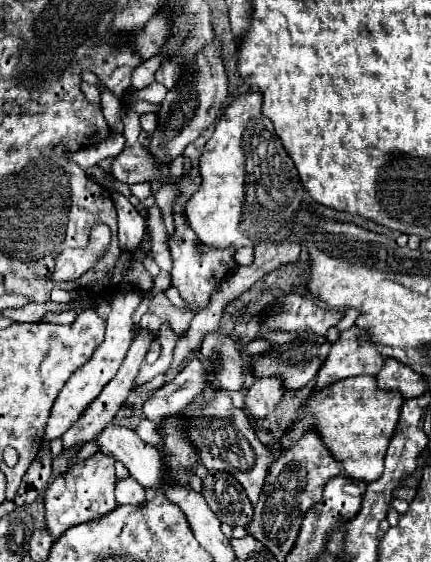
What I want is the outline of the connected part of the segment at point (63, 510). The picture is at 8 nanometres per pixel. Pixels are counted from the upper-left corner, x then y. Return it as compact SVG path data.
M95 453L83 463L77 463L75 469L67 469L63 475L59 475L45 493L45 517L47 517L47 529L53 535L53 539L59 539L69 527L79 525L83 521L101 517L103 513L109 513L117 507L113 487L115 487L115 459L105 453Z

